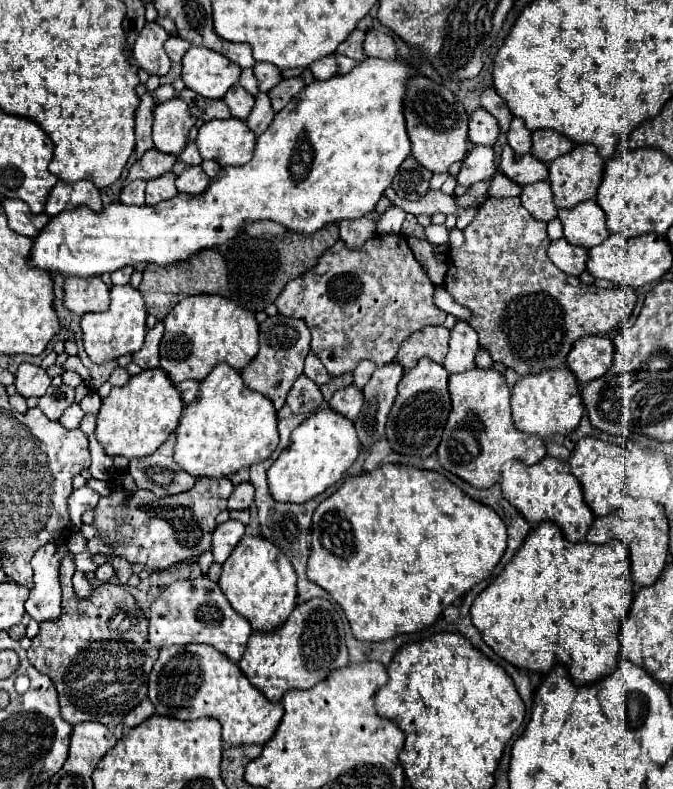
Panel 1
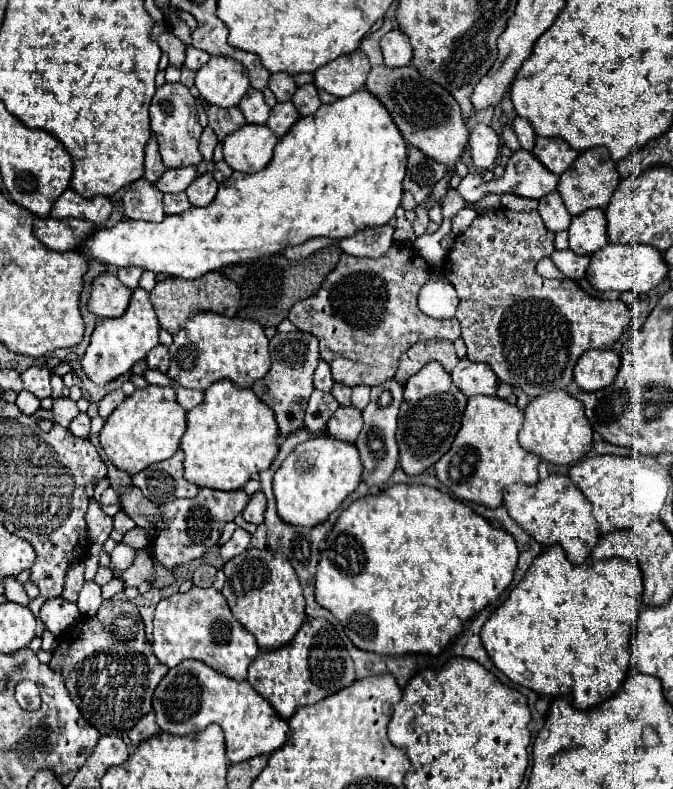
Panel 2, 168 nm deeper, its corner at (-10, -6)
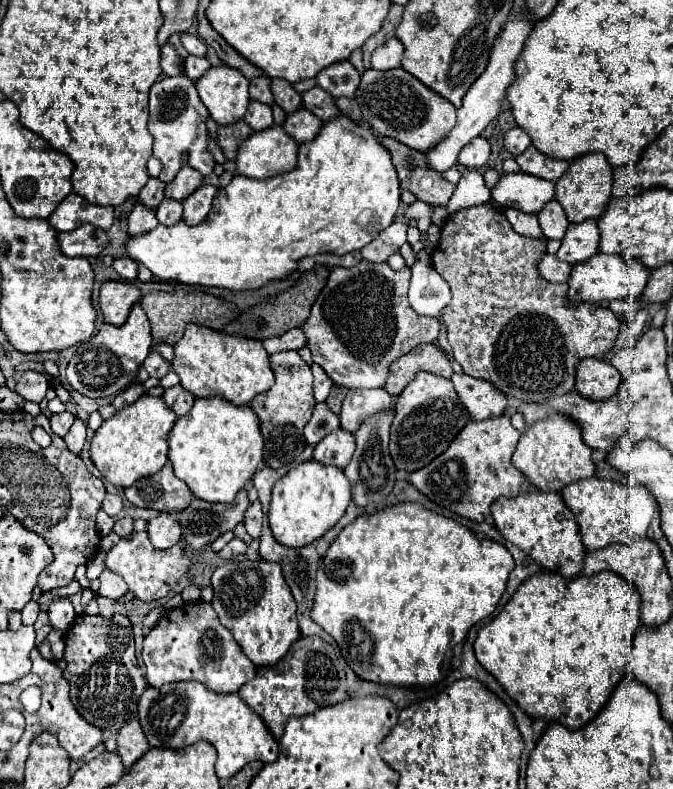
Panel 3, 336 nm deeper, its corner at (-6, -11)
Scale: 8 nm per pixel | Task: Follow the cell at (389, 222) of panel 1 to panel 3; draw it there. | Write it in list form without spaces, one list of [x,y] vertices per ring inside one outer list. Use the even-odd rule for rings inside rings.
[[[503,174],[491,189],[491,199],[501,206],[537,214],[553,198],[553,182],[525,174]]]

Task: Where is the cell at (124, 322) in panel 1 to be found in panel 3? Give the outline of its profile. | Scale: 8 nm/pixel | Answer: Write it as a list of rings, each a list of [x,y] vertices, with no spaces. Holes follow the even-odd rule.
[[[137,302],[131,308],[131,314],[123,326],[103,324],[101,330],[87,342],[77,346],[69,366],[67,366],[67,380],[69,384],[87,398],[105,398],[115,396],[123,388],[137,382],[137,370],[151,352],[153,338],[147,314],[143,312],[141,304]]]

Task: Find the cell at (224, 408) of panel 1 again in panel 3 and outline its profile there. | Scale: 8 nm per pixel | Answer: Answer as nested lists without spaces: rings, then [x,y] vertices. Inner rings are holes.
[[[223,396],[197,398],[187,416],[177,418],[169,434],[169,462],[191,492],[205,502],[231,502],[263,462],[259,418],[249,406],[235,406]]]

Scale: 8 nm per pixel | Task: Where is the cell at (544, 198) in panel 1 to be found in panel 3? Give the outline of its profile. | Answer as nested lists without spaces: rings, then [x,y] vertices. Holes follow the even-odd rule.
[[[551,200],[543,206],[543,210],[537,214],[539,218],[539,226],[543,230],[543,234],[549,240],[561,240],[565,236],[565,230],[569,226],[565,212],[561,208],[561,204],[557,200]]]

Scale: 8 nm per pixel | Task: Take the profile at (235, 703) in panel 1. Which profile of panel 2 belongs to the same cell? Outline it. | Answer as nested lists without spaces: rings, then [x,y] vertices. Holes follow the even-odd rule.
[[[183,661],[161,679],[153,695],[153,713],[161,731],[173,735],[191,735],[217,723],[225,735],[229,763],[241,763],[263,753],[271,755],[291,735],[287,721],[247,681],[233,681],[219,675],[201,661]]]

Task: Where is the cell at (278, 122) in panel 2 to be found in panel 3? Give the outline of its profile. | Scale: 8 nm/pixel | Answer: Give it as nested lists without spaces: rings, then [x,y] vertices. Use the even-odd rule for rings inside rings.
[[[299,108],[291,114],[287,114],[285,122],[283,122],[283,130],[295,138],[297,142],[307,142],[311,138],[315,138],[315,132],[321,128],[321,120],[317,116],[313,116],[311,112],[307,112],[305,108]]]

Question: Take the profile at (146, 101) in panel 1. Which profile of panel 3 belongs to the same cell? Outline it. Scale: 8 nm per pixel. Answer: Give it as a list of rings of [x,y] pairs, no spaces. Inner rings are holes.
[[[149,178],[139,196],[143,204],[147,204],[149,208],[157,208],[163,200],[163,190],[165,190],[165,184],[159,178]]]

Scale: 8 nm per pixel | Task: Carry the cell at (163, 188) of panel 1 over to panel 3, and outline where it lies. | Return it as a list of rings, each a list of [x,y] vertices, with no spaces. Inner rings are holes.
[[[165,198],[159,206],[157,206],[157,220],[161,224],[175,224],[183,218],[183,204],[179,200],[171,200]]]

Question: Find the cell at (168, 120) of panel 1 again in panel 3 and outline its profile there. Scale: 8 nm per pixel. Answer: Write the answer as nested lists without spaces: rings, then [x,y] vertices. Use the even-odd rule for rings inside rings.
[[[187,76],[163,78],[159,80],[149,94],[149,132],[153,134],[153,156],[163,164],[159,180],[169,182],[181,170],[181,166],[191,166],[201,174],[211,174],[215,160],[207,150],[207,108],[195,92],[193,80]]]

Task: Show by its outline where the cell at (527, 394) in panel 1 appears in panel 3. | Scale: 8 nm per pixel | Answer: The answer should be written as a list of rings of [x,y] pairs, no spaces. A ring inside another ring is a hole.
[[[551,414],[543,420],[537,420],[533,424],[527,424],[527,428],[521,432],[519,444],[515,448],[513,454],[513,464],[517,470],[521,470],[539,490],[561,490],[563,486],[579,480],[579,478],[589,478],[595,472],[595,464],[591,458],[593,450],[583,442],[581,438],[581,428],[579,424],[575,424],[575,420],[571,420],[567,414]]]

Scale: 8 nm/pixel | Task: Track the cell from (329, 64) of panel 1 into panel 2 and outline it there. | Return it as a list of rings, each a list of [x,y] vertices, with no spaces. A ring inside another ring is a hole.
[[[363,51],[343,55],[315,71],[315,85],[333,93],[335,97],[347,97],[365,87],[371,63]]]

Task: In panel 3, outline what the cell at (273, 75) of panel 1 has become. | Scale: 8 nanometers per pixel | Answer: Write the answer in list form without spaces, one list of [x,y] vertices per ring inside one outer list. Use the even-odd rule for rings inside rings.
[[[273,78],[273,80],[271,80],[271,92],[273,92],[275,102],[277,102],[287,114],[289,114],[289,112],[295,112],[297,108],[301,108],[301,96],[291,88],[289,82],[279,80],[279,78]]]

